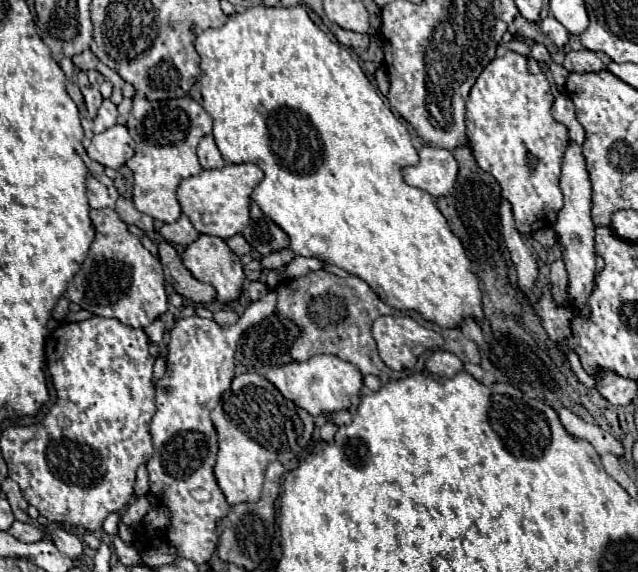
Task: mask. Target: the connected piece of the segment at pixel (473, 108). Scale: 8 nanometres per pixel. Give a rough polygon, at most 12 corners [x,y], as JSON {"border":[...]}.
{"border":[[509,51],[465,107],[477,165],[499,181],[517,231],[563,207],[567,127],[551,87]]}

